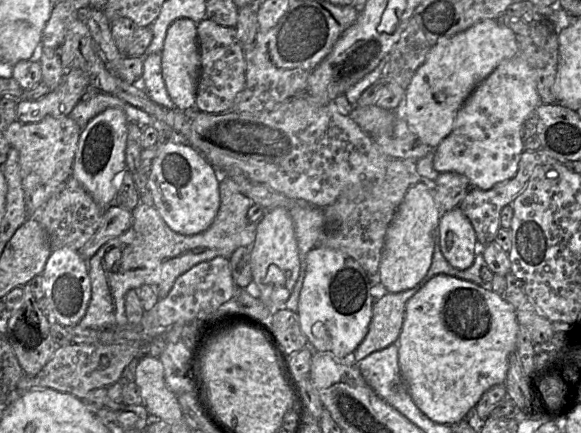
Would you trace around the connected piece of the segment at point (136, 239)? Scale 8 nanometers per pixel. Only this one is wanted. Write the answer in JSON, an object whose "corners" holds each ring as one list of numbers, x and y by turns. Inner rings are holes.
{"corners":[[219,173,220,207,212,224,205,231,195,235,183,235,173,231,159,215,153,205,140,203,132,210,132,224,121,235,107,241,96,254,87,260,91,282,91,299,87,311,78,323,83,328,121,328,127,325,125,295,130,289,142,285,158,285,169,294,175,280,194,265,217,256,229,258,241,246,251,247,256,238,257,223,250,223,247,211,253,201,240,192,238,186]]}

